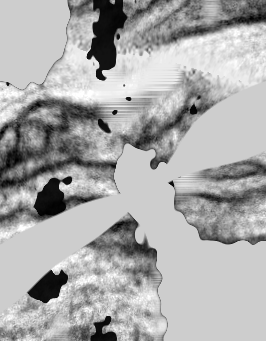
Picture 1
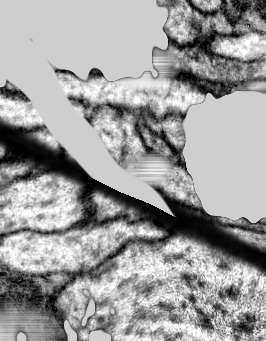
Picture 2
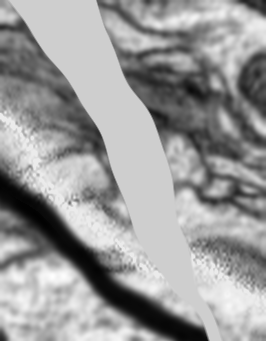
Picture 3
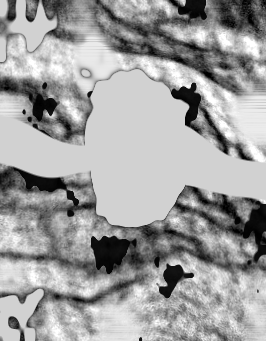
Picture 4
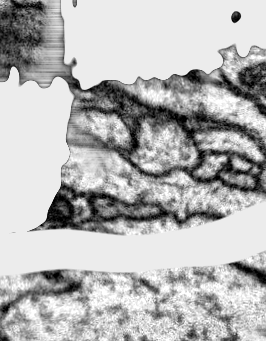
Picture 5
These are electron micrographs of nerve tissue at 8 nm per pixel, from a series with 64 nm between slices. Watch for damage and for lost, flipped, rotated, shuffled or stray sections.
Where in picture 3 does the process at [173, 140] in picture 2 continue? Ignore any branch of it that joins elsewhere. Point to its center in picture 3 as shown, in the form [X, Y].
[234, 169]

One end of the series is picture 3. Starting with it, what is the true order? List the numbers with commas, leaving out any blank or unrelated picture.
3, 5, 1, 4, 2

